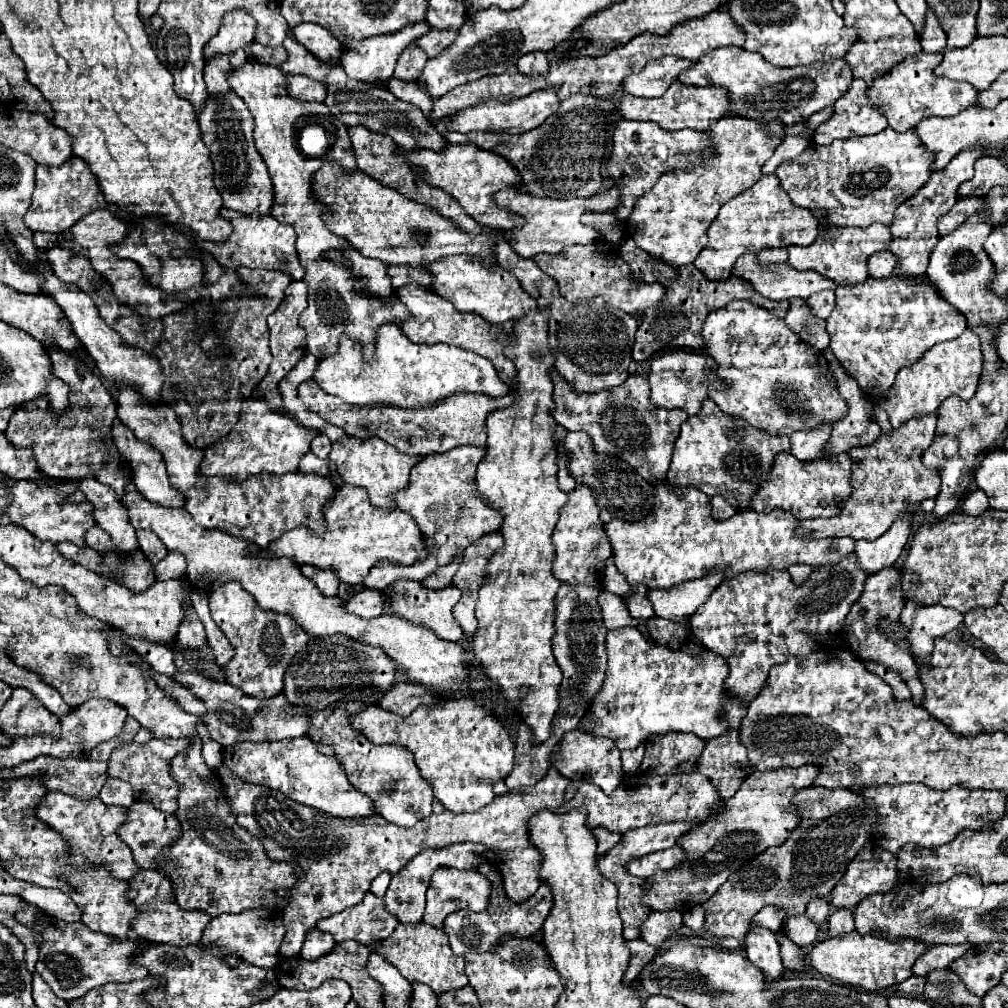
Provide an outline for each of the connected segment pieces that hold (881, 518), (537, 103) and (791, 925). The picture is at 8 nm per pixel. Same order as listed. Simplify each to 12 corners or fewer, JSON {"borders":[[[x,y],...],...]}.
{"borders":[[[936,413],[850,449],[842,513],[802,521],[804,537],[874,541],[936,497],[922,465]],[[554,87],[510,103],[484,101],[438,121],[454,129],[504,131],[540,127],[560,107]],[[806,915],[790,917],[786,933],[800,947],[812,947],[818,925]]]}

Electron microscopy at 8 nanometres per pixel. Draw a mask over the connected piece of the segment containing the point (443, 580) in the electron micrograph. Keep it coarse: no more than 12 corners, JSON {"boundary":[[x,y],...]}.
{"boundary":[[458,563],[436,569],[422,581],[428,589],[442,589],[452,585]]}

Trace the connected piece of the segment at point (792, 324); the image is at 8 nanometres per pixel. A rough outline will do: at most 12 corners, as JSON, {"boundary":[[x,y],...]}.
{"boundary":[[790,299],[786,325],[824,351],[830,343],[826,325],[814,317],[806,299]]}

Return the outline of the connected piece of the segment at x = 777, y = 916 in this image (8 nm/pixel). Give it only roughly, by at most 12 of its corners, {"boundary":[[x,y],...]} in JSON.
{"boundary":[[762,907],[750,925],[778,931],[784,909]]}

